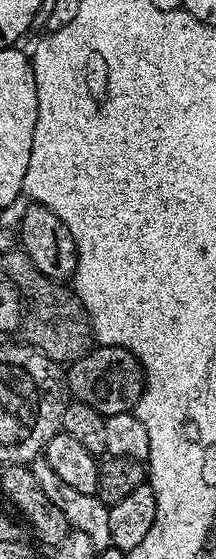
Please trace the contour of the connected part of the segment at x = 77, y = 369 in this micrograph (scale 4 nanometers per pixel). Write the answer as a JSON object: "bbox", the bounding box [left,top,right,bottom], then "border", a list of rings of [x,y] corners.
{"bbox":[67,346,146,416],"border":[[[98,346],[67,371],[67,387],[73,390],[72,398],[93,407],[102,416],[132,412],[145,392],[146,382],[145,368],[141,366],[140,359],[122,347]]]}

